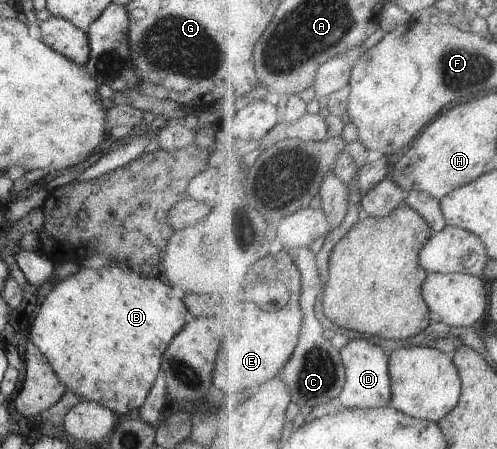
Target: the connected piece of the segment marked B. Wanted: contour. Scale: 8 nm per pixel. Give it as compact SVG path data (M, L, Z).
M97 263L81 268L77 274L61 278L45 296L31 326L30 341L47 358L53 372L67 390L79 394L82 400L97 402L112 410L118 419L139 411L159 370L161 359L177 333L193 319L180 290L162 277L145 278L131 271L129 265Z

